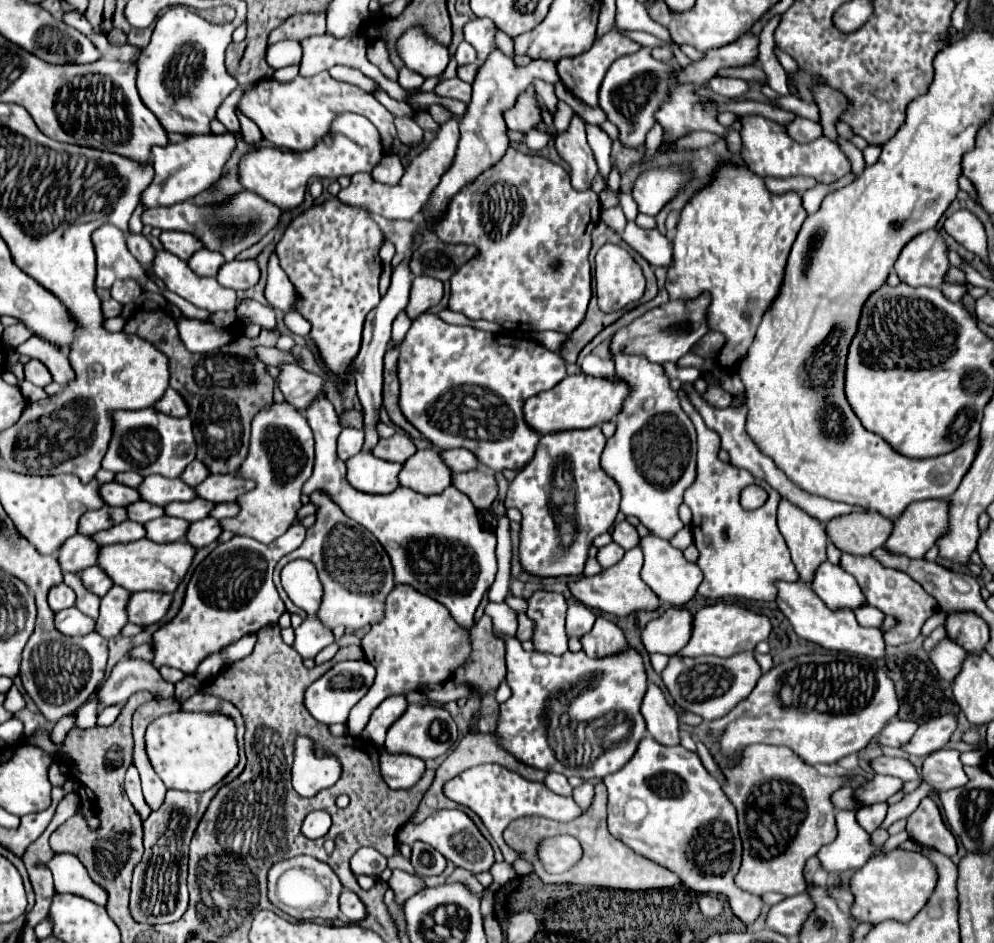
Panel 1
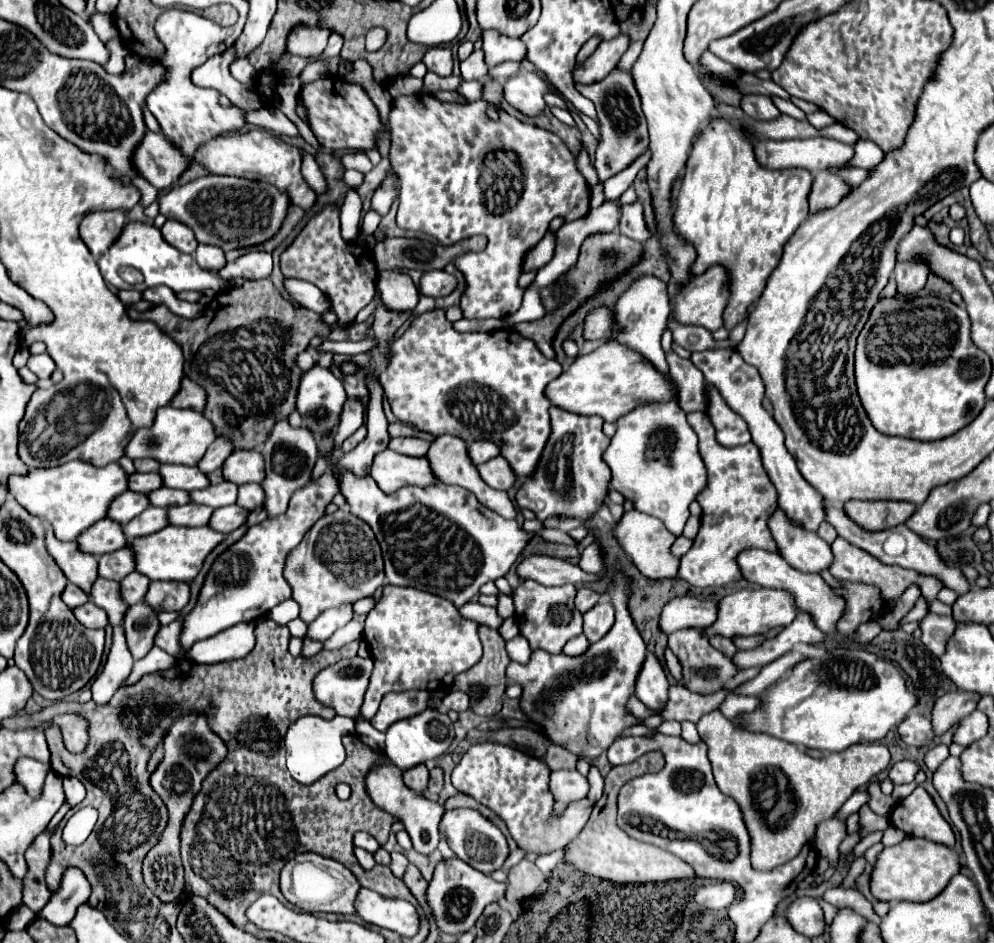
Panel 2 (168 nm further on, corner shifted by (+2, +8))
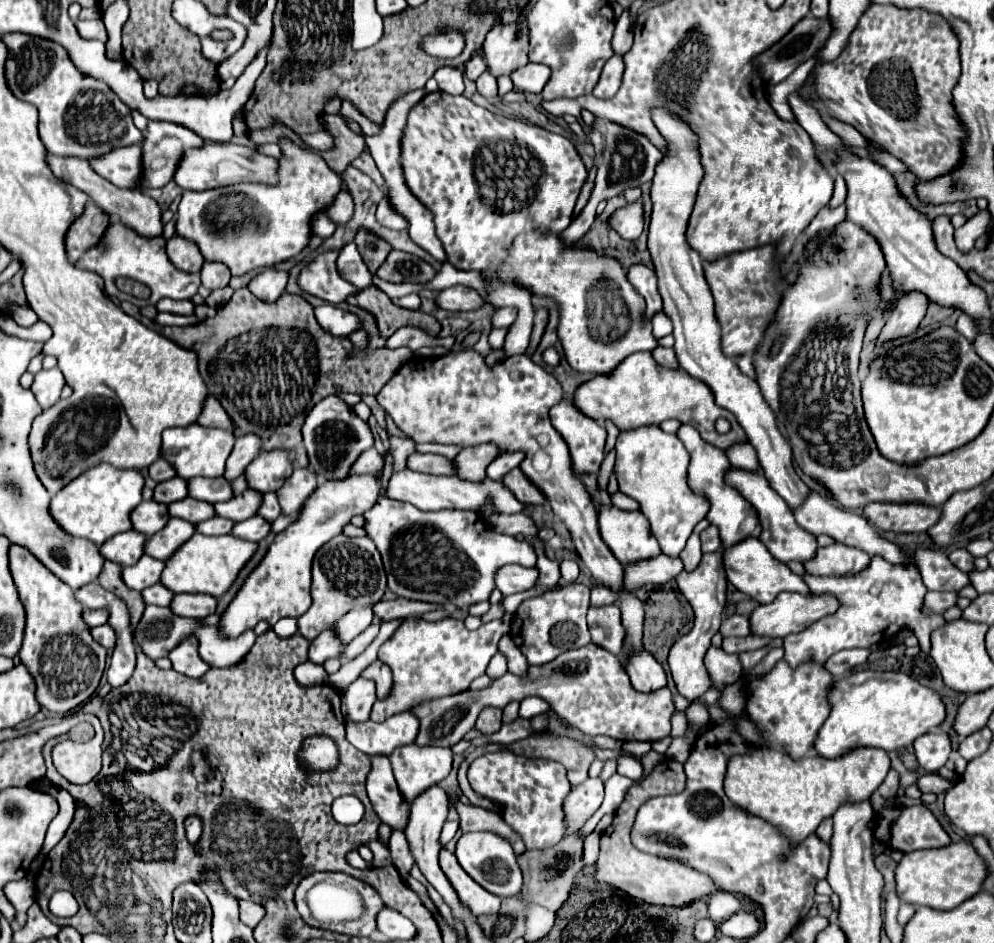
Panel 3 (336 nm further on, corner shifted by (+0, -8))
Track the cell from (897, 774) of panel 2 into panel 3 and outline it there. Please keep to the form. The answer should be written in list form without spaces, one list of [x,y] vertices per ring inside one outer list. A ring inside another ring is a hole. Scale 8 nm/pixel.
[[[924,774],[924,776],[918,778],[918,786],[920,786],[922,792],[934,792],[934,794],[940,794],[940,792],[950,790],[954,784],[956,784],[956,780],[942,778],[940,774]]]

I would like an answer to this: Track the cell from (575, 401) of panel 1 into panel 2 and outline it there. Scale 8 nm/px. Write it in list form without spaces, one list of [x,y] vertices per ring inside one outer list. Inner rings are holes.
[[[606,342],[598,350],[578,356],[572,366],[552,380],[544,390],[552,406],[580,416],[600,416],[606,422],[616,422],[620,416],[632,412],[640,404],[666,400],[672,396],[672,392],[674,390],[668,380],[656,372],[648,360],[636,356],[636,352],[632,354],[628,348],[616,342]]]

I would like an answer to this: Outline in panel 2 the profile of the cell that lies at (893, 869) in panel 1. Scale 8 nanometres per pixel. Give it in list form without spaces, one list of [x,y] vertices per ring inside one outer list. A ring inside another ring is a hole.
[[[906,838],[904,842],[884,848],[876,864],[872,866],[870,874],[870,892],[876,900],[882,902],[900,902],[900,900],[910,900],[910,902],[926,902],[938,896],[948,880],[958,874],[960,868],[960,856],[936,842],[924,840],[924,838]]]

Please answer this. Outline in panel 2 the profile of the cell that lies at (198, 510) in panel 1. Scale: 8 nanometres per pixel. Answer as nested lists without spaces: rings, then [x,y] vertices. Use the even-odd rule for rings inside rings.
[[[216,484],[216,486],[208,486],[204,490],[194,490],[190,492],[190,500],[194,504],[202,504],[202,506],[210,506],[210,508],[220,508],[220,506],[230,506],[236,502],[236,492],[238,486],[236,484]]]

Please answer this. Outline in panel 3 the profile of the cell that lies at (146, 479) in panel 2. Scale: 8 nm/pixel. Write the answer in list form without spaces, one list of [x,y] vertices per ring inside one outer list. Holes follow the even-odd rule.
[[[174,476],[170,480],[164,480],[154,490],[154,500],[162,504],[172,504],[176,500],[182,500],[188,496],[188,480]]]

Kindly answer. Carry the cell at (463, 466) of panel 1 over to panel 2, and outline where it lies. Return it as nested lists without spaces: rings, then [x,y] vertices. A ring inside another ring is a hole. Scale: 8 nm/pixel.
[[[474,440],[468,444],[468,458],[476,466],[494,458],[494,456],[498,456],[498,448],[490,440]]]

